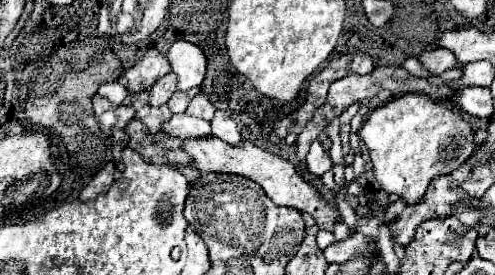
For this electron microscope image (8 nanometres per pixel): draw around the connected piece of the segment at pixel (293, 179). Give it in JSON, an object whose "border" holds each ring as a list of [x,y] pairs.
{"border":[[[209,137],[209,139],[185,139],[183,141],[183,149],[193,157],[193,165],[199,169],[199,171],[217,171],[217,173],[235,173],[235,175],[241,175],[241,177],[247,177],[255,183],[259,183],[263,187],[263,191],[267,193],[267,197],[277,203],[277,205],[285,205],[285,207],[295,207],[299,211],[305,211],[309,213],[317,227],[319,229],[325,229],[329,233],[333,233],[333,225],[341,221],[341,213],[337,207],[329,205],[321,191],[317,187],[311,185],[311,181],[307,181],[299,171],[297,167],[275,155],[275,153],[269,153],[257,145],[253,145],[251,141],[239,145],[239,147],[233,147],[229,143],[223,143],[221,139],[217,137]]]}

